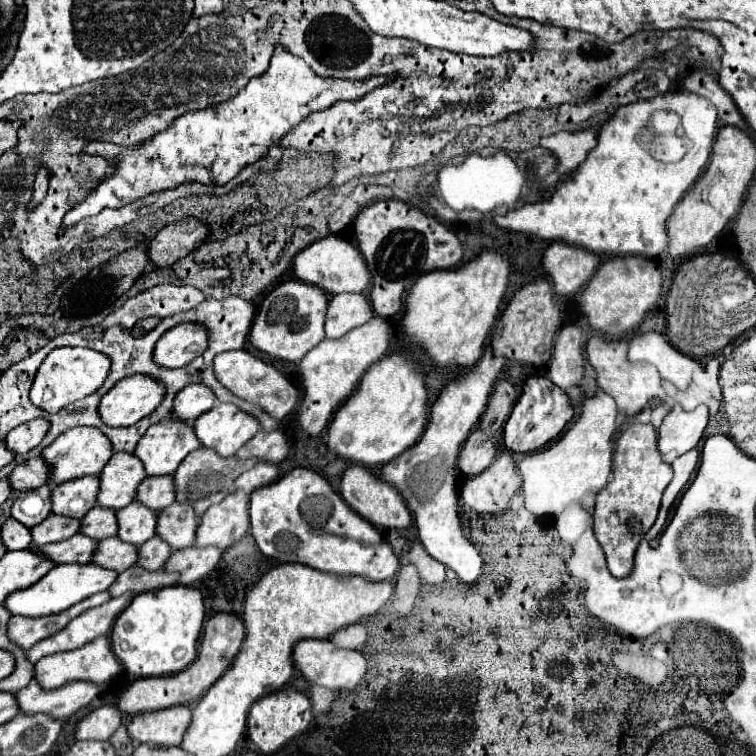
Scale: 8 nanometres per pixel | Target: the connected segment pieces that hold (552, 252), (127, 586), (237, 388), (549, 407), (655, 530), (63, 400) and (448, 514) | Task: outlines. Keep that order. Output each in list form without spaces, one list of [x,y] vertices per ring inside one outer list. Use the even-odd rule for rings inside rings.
[[[551,243],[543,255],[543,269],[557,297],[567,297],[581,289],[581,285],[591,279],[597,265],[597,255],[581,251],[581,247],[565,247],[563,243]]]
[[[129,567],[115,579],[113,587],[109,587],[109,595],[119,597],[127,591],[131,591],[133,595],[139,595],[139,593],[163,589],[163,587],[169,587],[175,583],[177,583],[177,575],[169,575],[165,571],[151,573],[151,571],[141,571],[139,567]]]
[[[227,351],[227,353],[221,353],[215,357],[215,363],[213,363],[213,371],[215,371],[215,377],[217,381],[229,389],[233,395],[261,407],[267,415],[271,415],[273,419],[285,419],[289,417],[295,407],[297,407],[297,401],[299,401],[299,391],[297,387],[285,379],[273,365],[267,365],[263,363],[261,359],[257,359],[255,355],[247,353],[247,351]]]
[[[529,377],[505,425],[505,447],[511,453],[531,455],[543,449],[549,441],[553,441],[565,429],[571,417],[573,417],[573,407],[569,403],[569,397],[559,387],[553,387],[553,383],[549,383],[547,377]]]
[[[699,447],[683,453],[681,457],[677,457],[671,465],[673,465],[673,471],[675,471],[675,477],[673,481],[667,485],[665,493],[663,493],[663,499],[661,499],[661,507],[659,507],[659,515],[657,515],[657,521],[655,525],[647,531],[647,535],[643,539],[661,539],[661,533],[663,533],[663,527],[667,525],[667,517],[669,517],[669,509],[673,505],[673,501],[677,499],[679,491],[685,487],[685,483],[689,481],[691,473],[695,471],[697,467],[697,461],[699,461]]]
[[[63,347],[63,349],[53,349],[45,361],[41,363],[33,387],[31,387],[31,403],[47,413],[57,413],[63,407],[71,405],[77,399],[83,399],[91,393],[95,393],[107,373],[109,373],[109,359],[107,355],[93,351],[93,349],[83,349],[83,347]]]
[[[487,347],[483,357],[477,361],[477,365],[471,371],[457,375],[441,391],[439,399],[431,407],[431,417],[421,439],[405,453],[401,453],[397,459],[383,465],[381,469],[381,479],[399,491],[409,511],[415,515],[415,525],[419,529],[419,539],[425,551],[433,559],[441,561],[445,567],[453,569],[459,575],[459,579],[465,583],[473,583],[481,575],[481,557],[475,545],[471,545],[465,539],[463,529],[459,525],[457,487],[455,487],[459,475],[457,455],[469,431],[473,429],[475,421],[479,421],[487,405],[489,393],[493,389],[493,383],[501,373],[503,365],[505,359],[495,359],[491,355],[491,349]]]

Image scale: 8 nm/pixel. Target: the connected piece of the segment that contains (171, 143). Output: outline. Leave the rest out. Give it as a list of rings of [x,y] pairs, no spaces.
[[[277,45],[267,71],[255,79],[249,79],[245,89],[241,89],[233,99],[181,115],[167,127],[167,131],[153,135],[137,149],[91,141],[85,153],[113,161],[115,169],[111,175],[101,177],[95,189],[65,213],[63,227],[75,225],[107,207],[121,209],[151,193],[169,191],[191,181],[203,185],[225,185],[247,165],[263,159],[271,145],[281,145],[283,137],[307,115],[325,111],[337,101],[359,101],[369,91],[393,81],[395,75],[371,75],[359,81],[321,77],[303,59],[291,55],[283,45]]]

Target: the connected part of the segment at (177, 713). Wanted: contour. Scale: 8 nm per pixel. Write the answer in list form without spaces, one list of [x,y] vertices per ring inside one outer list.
[[[171,707],[153,715],[137,715],[127,723],[127,733],[133,743],[153,743],[157,747],[175,747],[181,743],[185,729],[191,723],[189,707]]]

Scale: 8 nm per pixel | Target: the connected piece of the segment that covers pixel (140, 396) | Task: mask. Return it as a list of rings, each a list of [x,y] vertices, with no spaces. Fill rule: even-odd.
[[[145,375],[121,379],[105,393],[99,403],[99,415],[109,427],[129,427],[141,417],[151,415],[165,395],[165,387]]]

